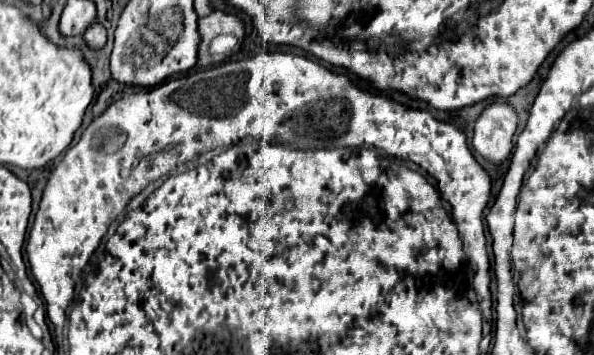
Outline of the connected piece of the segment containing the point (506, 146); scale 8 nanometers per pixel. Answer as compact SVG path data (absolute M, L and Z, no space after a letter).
M491 103L483 109L475 123L473 147L479 155L493 163L501 163L513 149L519 115L507 103Z

